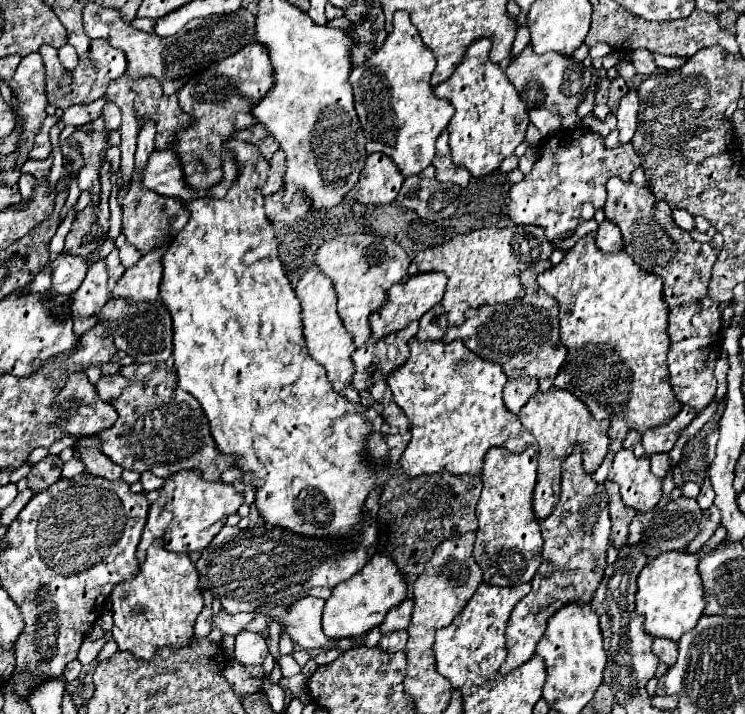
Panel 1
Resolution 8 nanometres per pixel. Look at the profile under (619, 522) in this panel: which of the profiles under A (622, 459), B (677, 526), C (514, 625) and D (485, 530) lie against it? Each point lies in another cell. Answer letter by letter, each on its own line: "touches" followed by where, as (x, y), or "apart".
A: touches (620, 496)
B: touches (628, 529)
C: touches (608, 513)
D: apart

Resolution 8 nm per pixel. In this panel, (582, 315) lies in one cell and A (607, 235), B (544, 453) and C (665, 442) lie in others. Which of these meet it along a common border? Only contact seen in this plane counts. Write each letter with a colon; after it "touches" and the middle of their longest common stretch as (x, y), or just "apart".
A: touches (601, 250)
B: touches (587, 409)
C: touches (664, 424)

